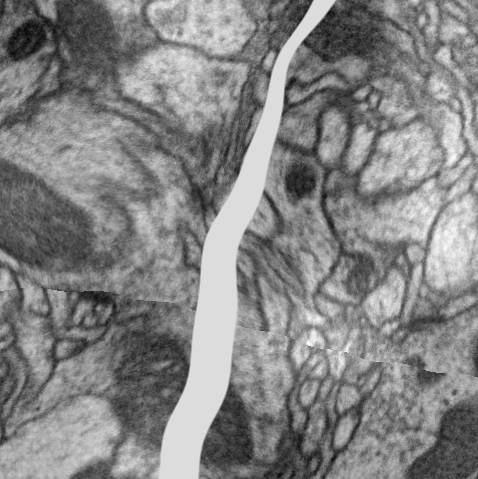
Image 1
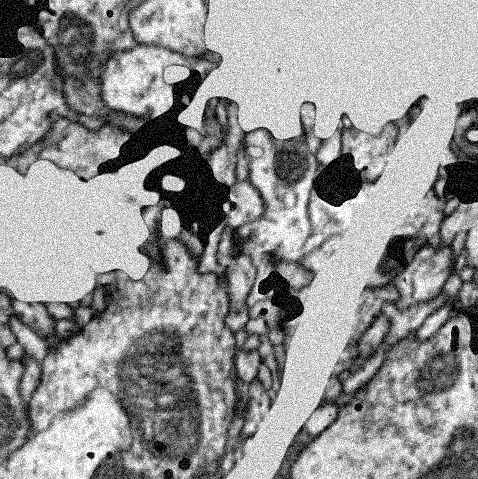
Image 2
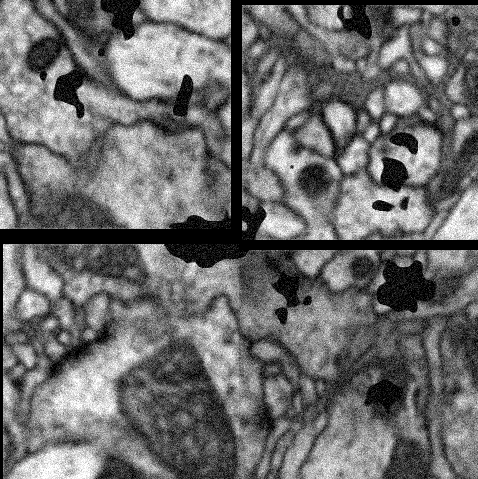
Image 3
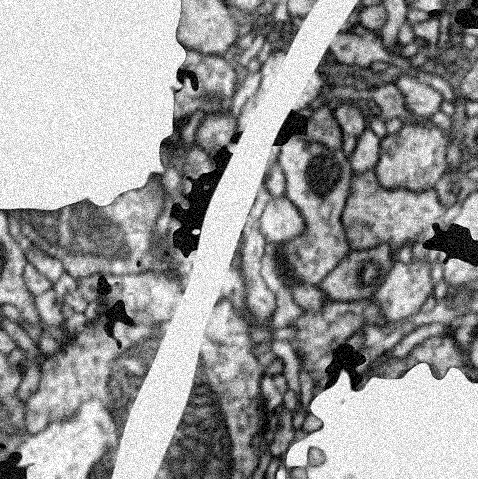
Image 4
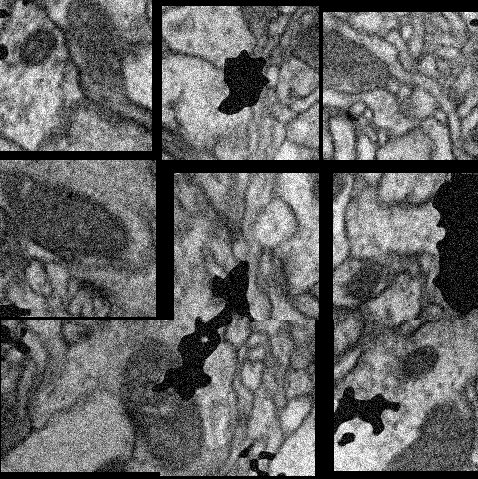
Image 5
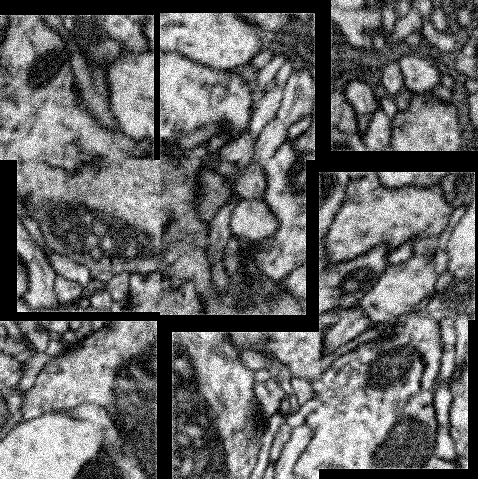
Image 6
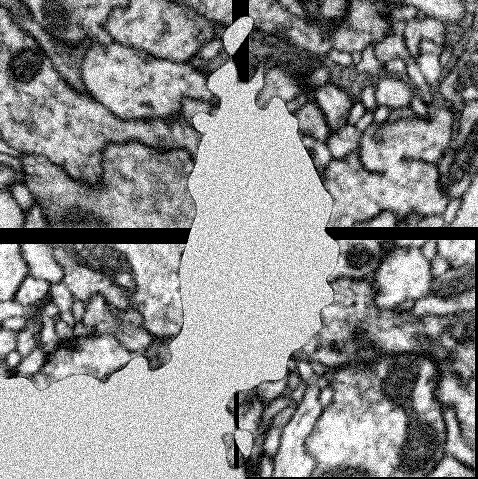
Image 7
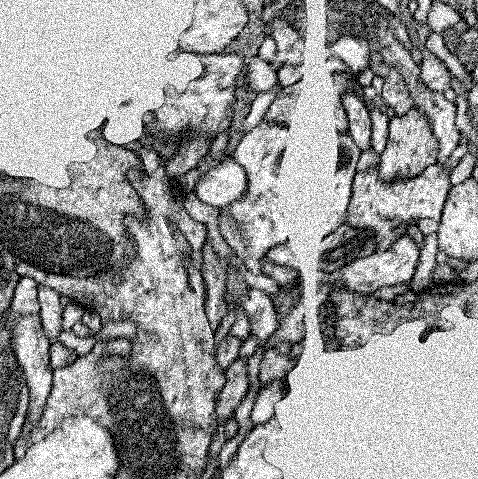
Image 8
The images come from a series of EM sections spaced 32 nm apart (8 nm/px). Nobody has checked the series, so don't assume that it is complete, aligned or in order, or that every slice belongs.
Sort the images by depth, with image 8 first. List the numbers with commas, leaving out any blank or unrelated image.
8, 1, 5, 2, 4, 6, 3, 7

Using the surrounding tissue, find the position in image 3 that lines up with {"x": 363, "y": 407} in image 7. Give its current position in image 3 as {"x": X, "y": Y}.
{"x": 355, "y": 431}

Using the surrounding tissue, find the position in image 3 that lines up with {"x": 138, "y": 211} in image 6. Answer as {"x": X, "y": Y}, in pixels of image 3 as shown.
{"x": 124, "y": 201}

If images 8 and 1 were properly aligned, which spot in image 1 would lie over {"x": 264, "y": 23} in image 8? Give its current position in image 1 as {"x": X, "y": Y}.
{"x": 271, "y": 33}

